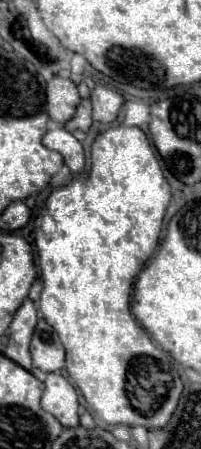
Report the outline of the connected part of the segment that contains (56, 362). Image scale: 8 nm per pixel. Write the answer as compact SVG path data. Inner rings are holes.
M38 320L38 326L30 344L32 364L44 372L58 372L66 364L64 346L56 334L56 330L44 320Z

